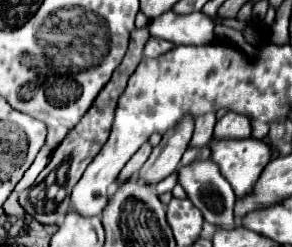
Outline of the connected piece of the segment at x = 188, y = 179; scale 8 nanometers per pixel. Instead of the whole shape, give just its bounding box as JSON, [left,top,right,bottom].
[177,159,235,229]

